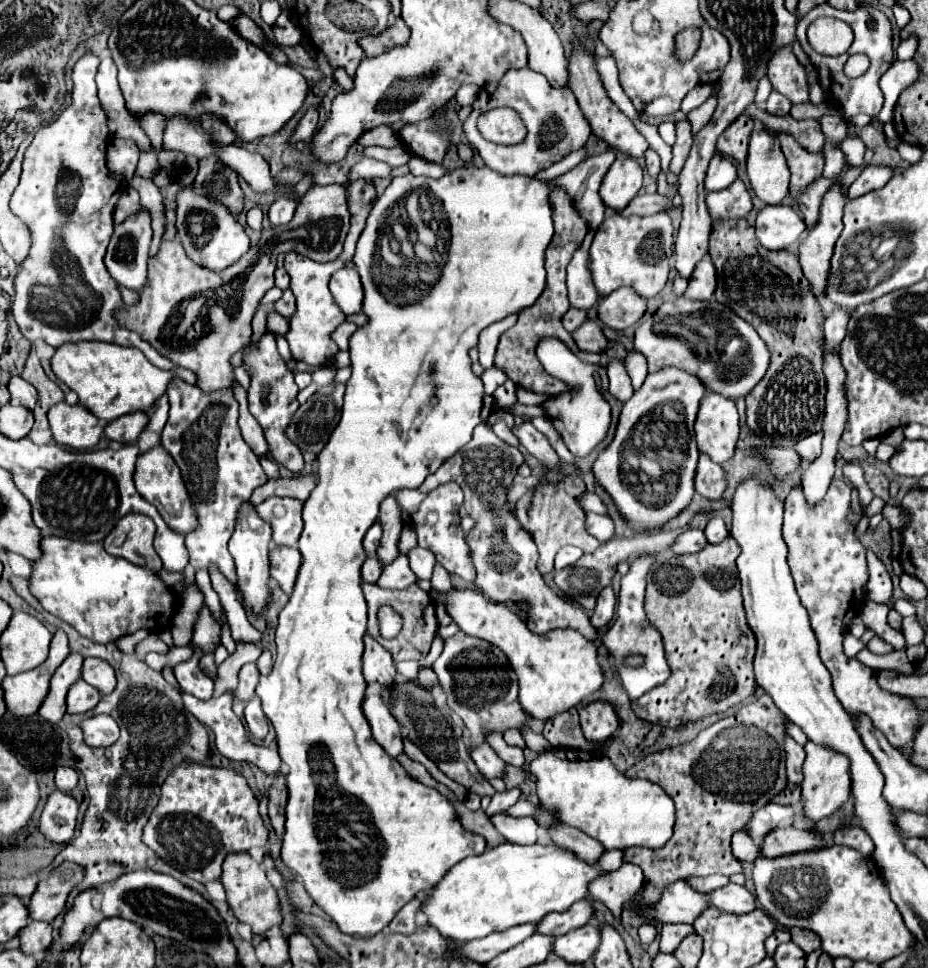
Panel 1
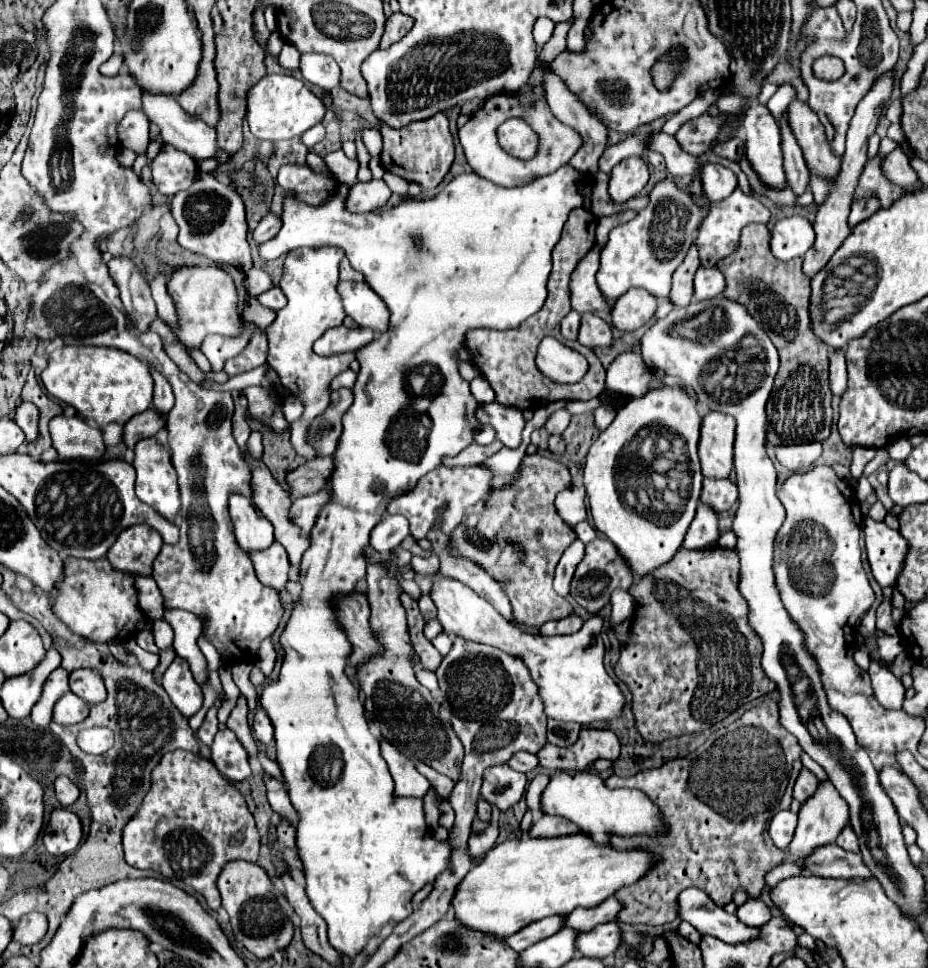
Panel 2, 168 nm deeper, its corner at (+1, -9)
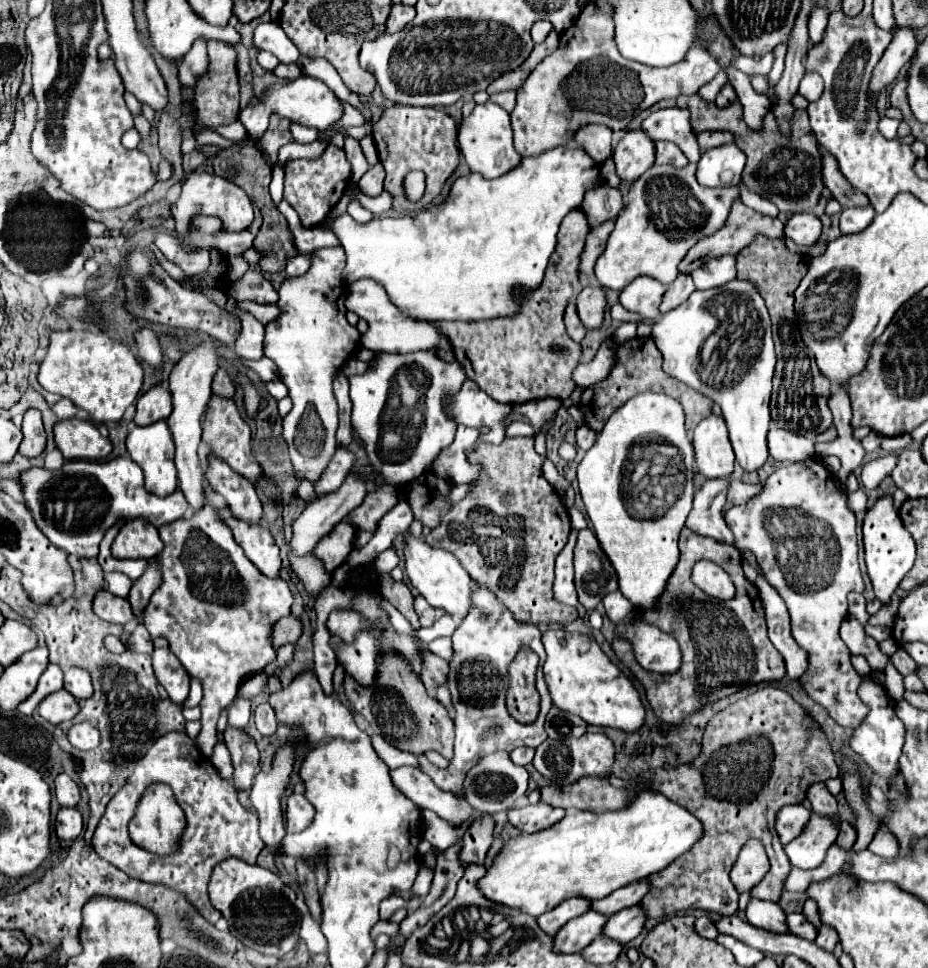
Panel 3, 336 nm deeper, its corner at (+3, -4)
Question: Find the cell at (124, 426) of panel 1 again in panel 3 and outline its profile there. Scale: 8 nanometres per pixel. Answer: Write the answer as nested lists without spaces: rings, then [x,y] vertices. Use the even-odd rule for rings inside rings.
[[[158,384],[138,398],[134,422],[138,426],[148,426],[148,424],[154,424],[158,420],[166,420],[170,416],[170,412],[172,412],[170,390],[166,390]]]

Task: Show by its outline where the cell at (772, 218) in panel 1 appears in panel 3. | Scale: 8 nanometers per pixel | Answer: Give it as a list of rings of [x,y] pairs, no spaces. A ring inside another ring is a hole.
[[[808,212],[792,214],[784,226],[784,236],[798,246],[816,244],[820,240],[820,234],[822,234],[820,218],[816,218],[814,214],[808,214]]]

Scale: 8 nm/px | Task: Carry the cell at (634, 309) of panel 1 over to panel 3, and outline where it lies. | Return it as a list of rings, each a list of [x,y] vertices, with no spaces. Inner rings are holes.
[[[642,276],[638,280],[632,280],[630,286],[626,286],[620,294],[620,304],[636,312],[644,318],[658,318],[658,306],[662,302],[662,294],[666,292],[664,284],[658,284],[658,280],[650,280],[648,276]]]

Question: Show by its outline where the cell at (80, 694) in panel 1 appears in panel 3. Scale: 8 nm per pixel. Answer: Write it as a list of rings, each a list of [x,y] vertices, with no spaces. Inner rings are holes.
[[[58,690],[46,696],[38,706],[38,714],[50,724],[62,724],[66,720],[72,720],[78,712],[80,712],[78,700],[74,700],[74,696],[70,696],[70,692],[66,690]]]

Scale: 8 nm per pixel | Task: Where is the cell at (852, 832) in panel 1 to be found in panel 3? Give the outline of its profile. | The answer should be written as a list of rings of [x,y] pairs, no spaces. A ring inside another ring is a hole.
[[[840,822],[840,834],[836,838],[836,844],[842,848],[842,850],[852,850],[856,842],[856,830],[852,824],[848,822]]]

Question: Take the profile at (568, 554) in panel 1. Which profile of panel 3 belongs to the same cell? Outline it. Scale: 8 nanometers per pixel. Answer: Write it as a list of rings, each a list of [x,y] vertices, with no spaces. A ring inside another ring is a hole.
[[[570,532],[568,544],[556,558],[556,580],[554,580],[554,596],[570,606],[578,606],[578,596],[574,590],[574,568],[572,568],[572,550],[576,546],[578,532]]]

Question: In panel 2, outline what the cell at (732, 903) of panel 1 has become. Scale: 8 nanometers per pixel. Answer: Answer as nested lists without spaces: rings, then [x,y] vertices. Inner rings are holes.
[[[748,899],[742,907],[738,907],[736,917],[748,927],[760,927],[772,917],[772,911],[770,911],[770,907],[764,901]]]

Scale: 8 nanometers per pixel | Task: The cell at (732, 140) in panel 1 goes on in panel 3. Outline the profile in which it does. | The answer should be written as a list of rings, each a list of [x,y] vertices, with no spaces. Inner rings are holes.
[[[702,132],[698,134],[698,144],[702,150],[708,150],[712,146],[724,146],[724,144],[732,144],[734,138],[728,132]]]

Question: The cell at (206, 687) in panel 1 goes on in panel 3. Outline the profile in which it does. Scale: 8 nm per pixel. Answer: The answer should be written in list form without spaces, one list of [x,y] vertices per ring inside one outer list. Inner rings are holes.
[[[166,638],[154,640],[152,666],[156,678],[166,688],[170,700],[182,706],[182,702],[188,698],[190,692],[190,674],[182,668],[180,660],[170,652],[170,644]]]

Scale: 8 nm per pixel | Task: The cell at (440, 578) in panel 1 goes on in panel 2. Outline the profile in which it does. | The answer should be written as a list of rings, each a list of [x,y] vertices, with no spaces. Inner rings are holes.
[[[422,595],[418,599],[418,605],[420,605],[420,613],[422,613],[422,617],[426,621],[430,621],[430,619],[436,617],[436,607],[434,607],[434,603],[432,603],[432,599],[428,595]]]

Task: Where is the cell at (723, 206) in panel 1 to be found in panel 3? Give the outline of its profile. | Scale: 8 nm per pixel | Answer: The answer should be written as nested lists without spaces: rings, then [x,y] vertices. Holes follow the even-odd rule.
[[[740,198],[734,200],[732,208],[730,208],[730,214],[726,218],[726,224],[714,232],[712,236],[704,236],[700,238],[686,254],[686,258],[682,260],[680,264],[680,272],[692,272],[700,262],[704,260],[712,260],[712,258],[718,258],[718,256],[724,256],[724,254],[738,254],[746,244],[750,244],[750,240],[754,240],[754,236],[758,234],[764,234],[764,236],[770,236],[770,238],[780,238],[782,236],[782,228],[784,224],[778,220],[778,218],[772,218],[772,216],[764,216],[752,208],[748,208]]]

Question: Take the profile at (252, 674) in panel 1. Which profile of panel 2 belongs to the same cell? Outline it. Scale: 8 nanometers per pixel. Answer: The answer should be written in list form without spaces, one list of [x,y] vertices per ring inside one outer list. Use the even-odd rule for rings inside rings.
[[[240,695],[240,699],[238,699],[238,703],[236,703],[236,707],[234,707],[234,711],[230,713],[230,717],[228,717],[228,723],[226,723],[226,727],[228,729],[232,729],[234,733],[236,733],[236,737],[238,737],[238,741],[242,743],[242,747],[246,749],[246,753],[248,753],[248,757],[252,759],[252,757],[256,757],[256,753],[258,753],[258,745],[254,743],[254,737],[252,737],[252,729],[250,729],[250,725],[248,725],[248,707],[246,707],[246,699]]]

